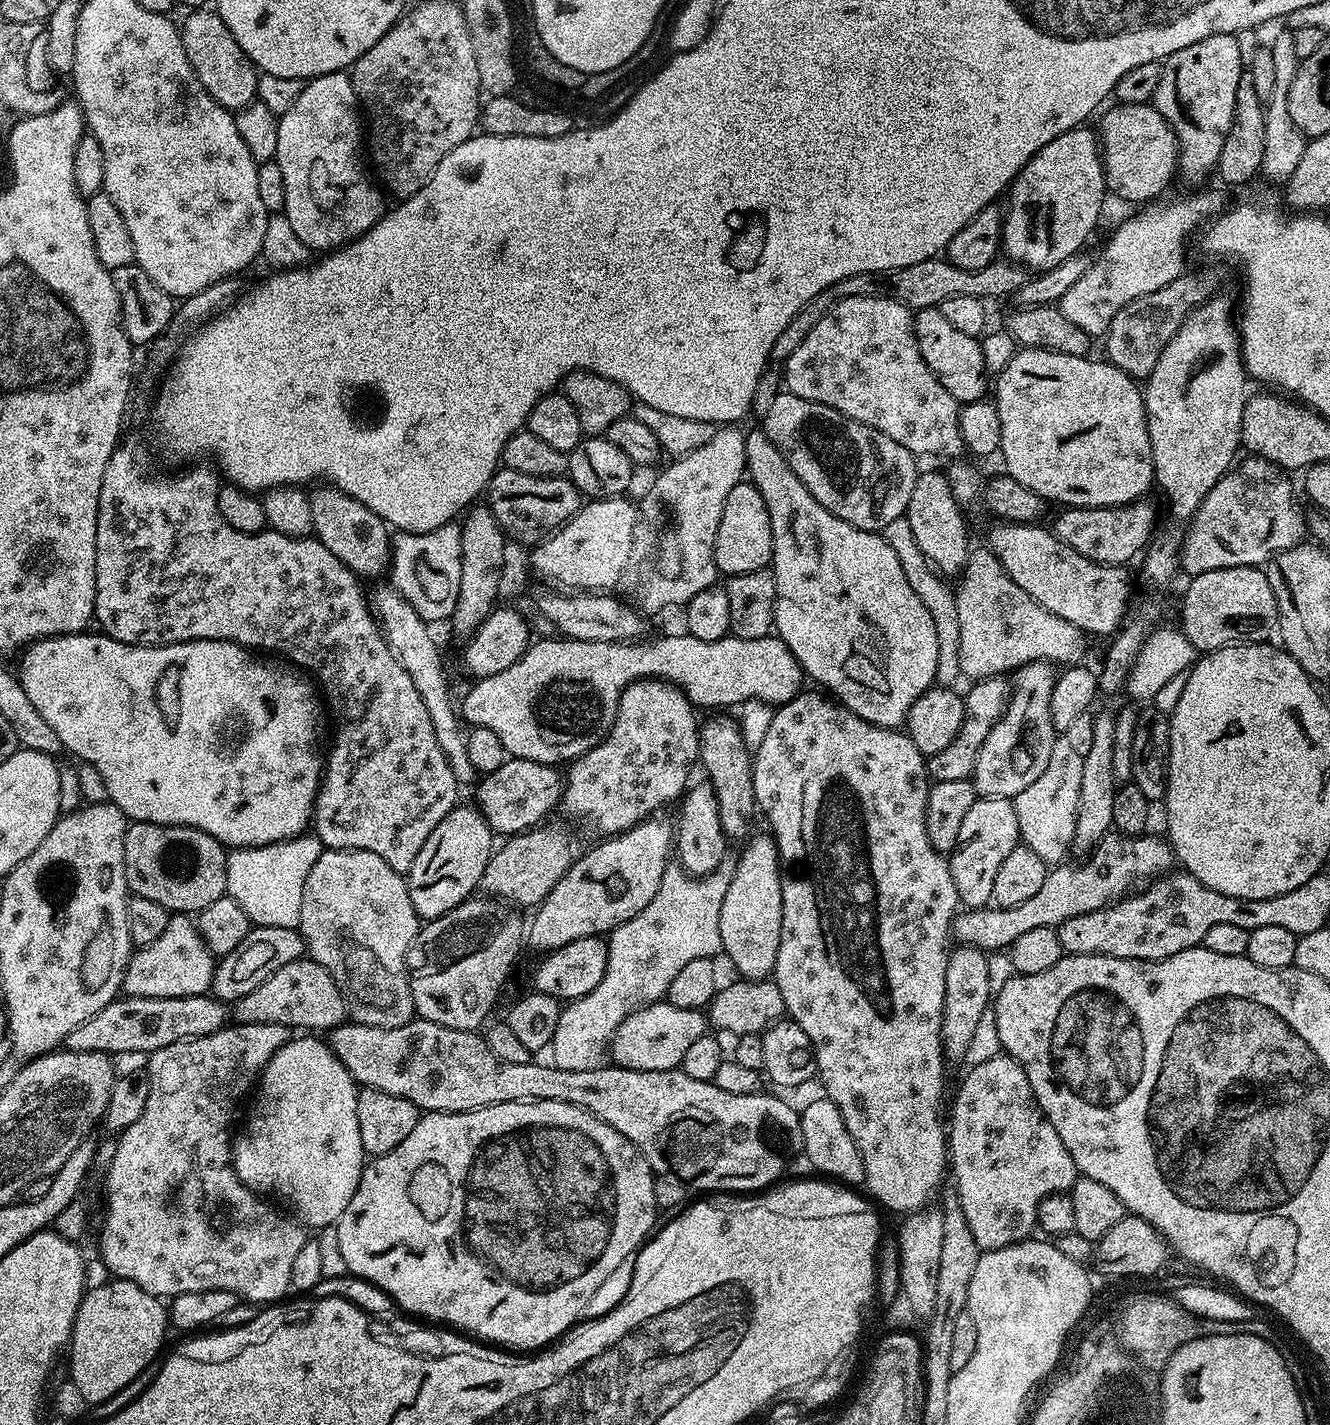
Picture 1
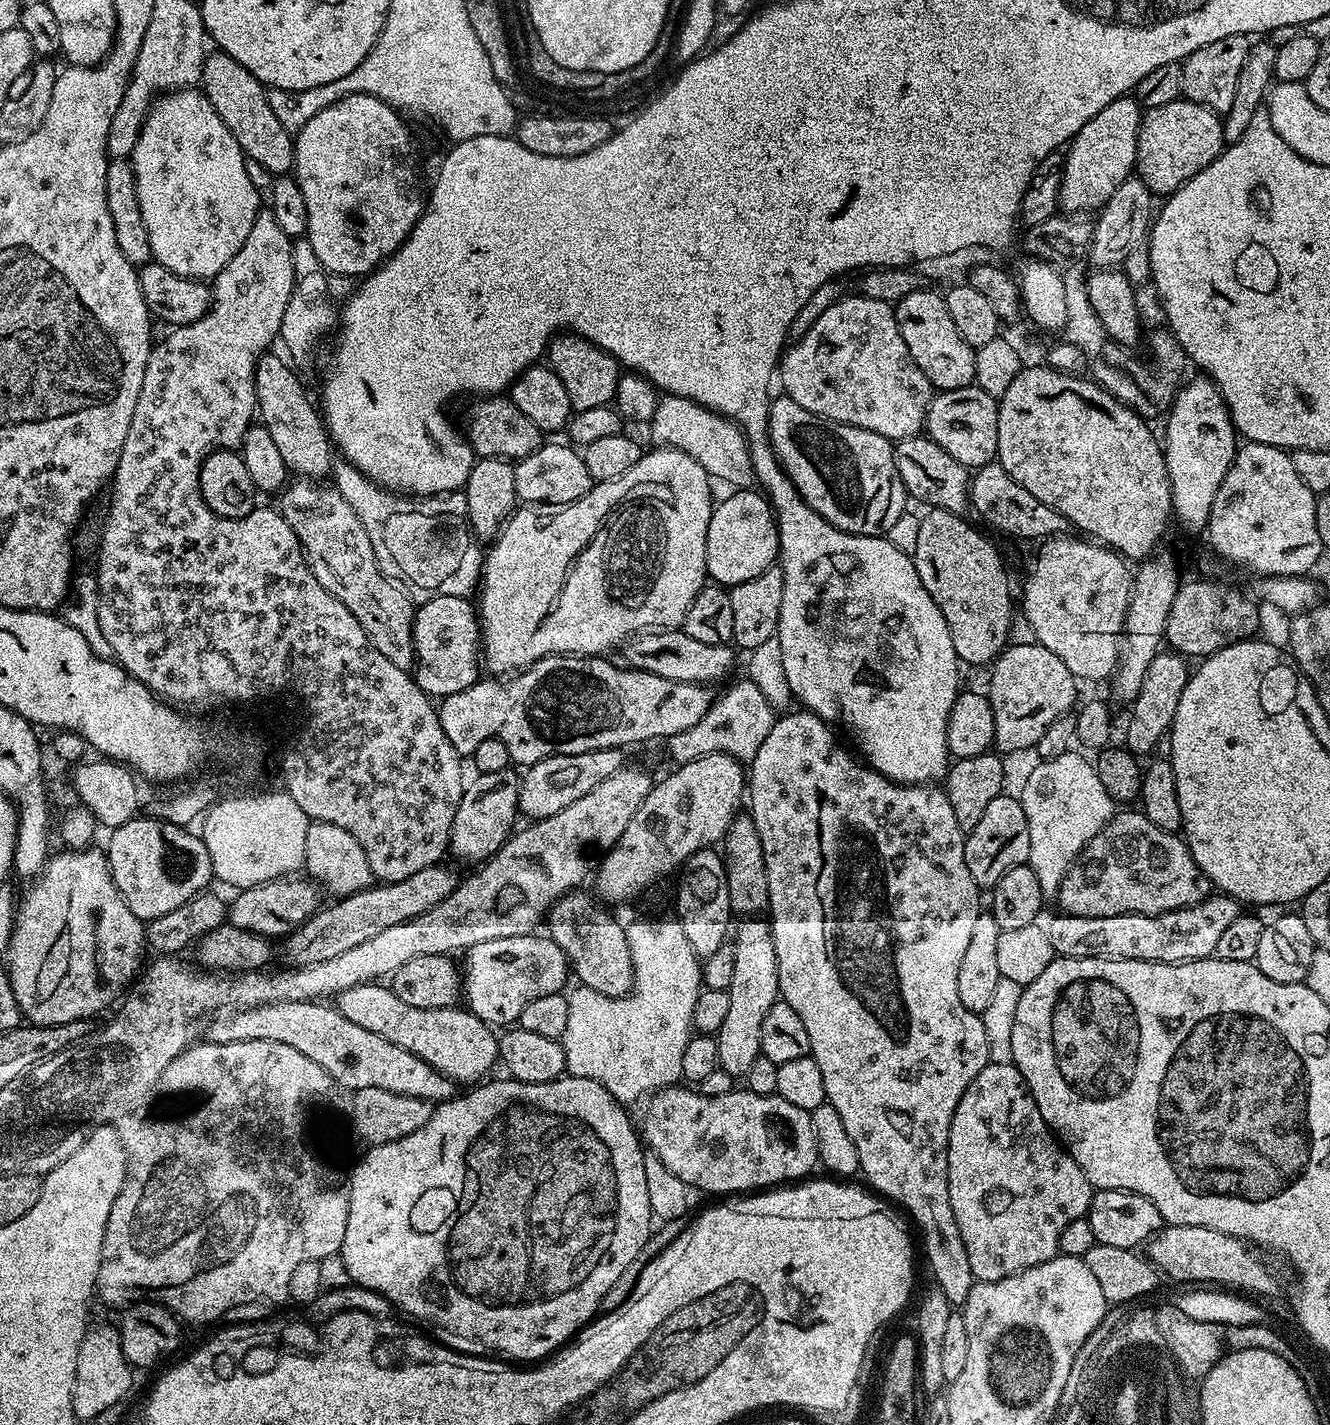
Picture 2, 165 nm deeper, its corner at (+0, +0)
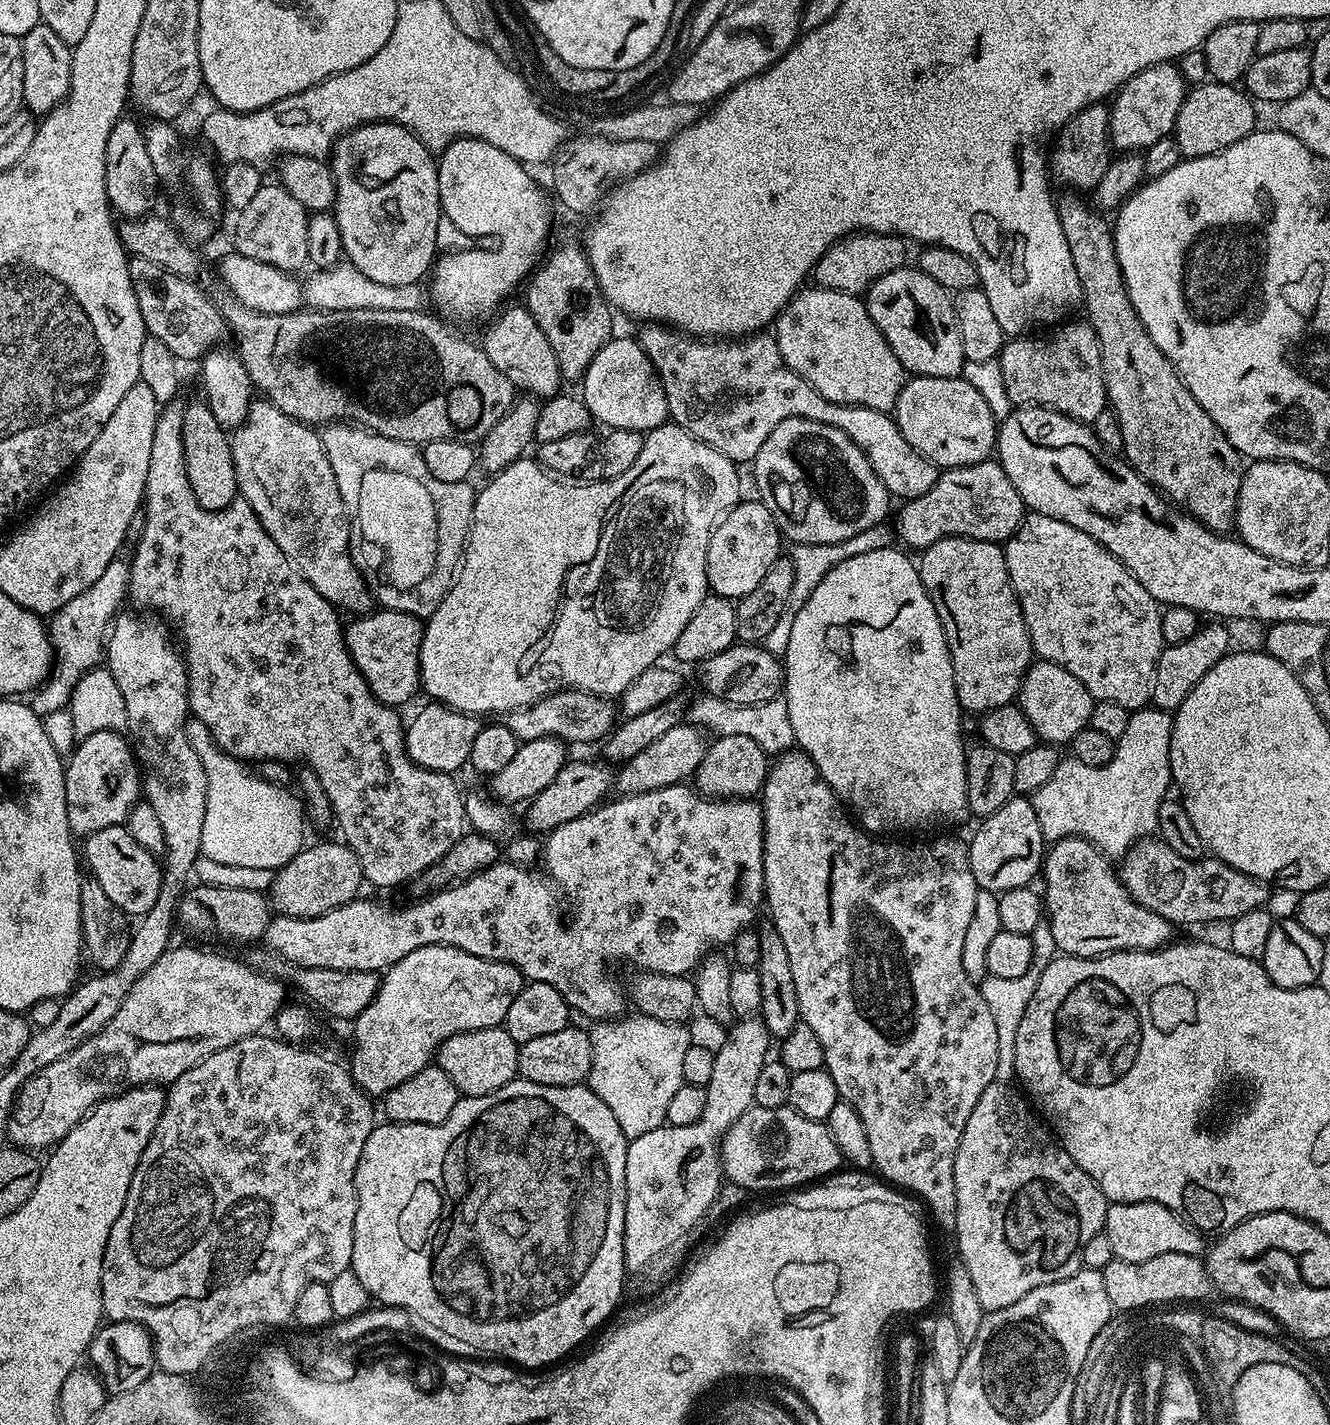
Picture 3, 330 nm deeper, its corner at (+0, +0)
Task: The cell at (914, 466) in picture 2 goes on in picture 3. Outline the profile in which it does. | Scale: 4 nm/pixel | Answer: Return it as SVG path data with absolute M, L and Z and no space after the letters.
M655 322L645 323L641 328L644 329L638 333L638 339L666 390L671 423L685 428L695 440L709 444L714 450L726 454L726 458L730 458L733 462L755 461L758 450L762 450L762 442L766 442L766 438L774 434L774 426L778 426L778 422L786 422L786 418L806 418L822 422L826 426L834 426L842 430L846 438L853 440L866 454L874 474L878 474L882 486L886 486L889 497L900 496L901 501L913 500L926 494L926 490L934 486L938 475L936 465L931 464L922 454L918 454L918 450L914 450L914 446L910 446L906 438L902 438L895 419L889 413L870 410L866 406L835 404L822 398L822 394L818 394L818 390L814 390L814 386L806 382L806 378L802 378L797 372L790 370L790 366L786 366L776 345L775 335L697 338Z

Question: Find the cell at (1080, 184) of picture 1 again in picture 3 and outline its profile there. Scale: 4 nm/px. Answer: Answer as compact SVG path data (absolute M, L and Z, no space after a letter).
M1175 63L1152 64L1134 78L1130 78L1115 93L1110 104L1108 134L1117 153L1140 152L1154 146L1162 138L1172 136L1178 110L1186 95L1184 75Z

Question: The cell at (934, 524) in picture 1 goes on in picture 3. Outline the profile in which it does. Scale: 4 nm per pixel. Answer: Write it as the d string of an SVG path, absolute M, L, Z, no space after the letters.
M947 536L923 549L919 556L920 577L934 602L934 610L938 610L938 618L948 639L961 709L965 713L983 714L998 706L1013 703L1019 697L1024 675L1034 662L1034 653L1016 591L1012 589L1008 577L1003 547L985 540L971 540L965 536Z

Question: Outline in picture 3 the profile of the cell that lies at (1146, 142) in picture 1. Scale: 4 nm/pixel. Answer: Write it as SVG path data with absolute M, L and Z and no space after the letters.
M1209 82L1187 89L1182 110L1174 129L1174 139L1181 157L1215 156L1216 153L1234 146L1242 138L1253 135L1256 128L1256 108L1251 96L1239 87Z

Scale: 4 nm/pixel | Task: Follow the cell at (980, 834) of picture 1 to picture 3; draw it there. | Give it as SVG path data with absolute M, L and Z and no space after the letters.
M1013 795L1011 800L1002 806L1002 810L994 810L994 814L983 817L979 821L980 829L967 841L970 870L974 870L977 889L1001 893L1015 888L1026 888L1033 883L1032 879L1039 877L1046 855L1046 841L1042 834L1042 826L1038 826L1038 814L1034 814L1031 799L1023 795Z

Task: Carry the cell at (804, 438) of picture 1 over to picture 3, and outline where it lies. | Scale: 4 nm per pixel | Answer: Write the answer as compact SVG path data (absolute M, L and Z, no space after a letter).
M786 418L774 426L774 434L762 442L756 459L751 465L756 475L758 499L774 514L781 537L792 544L833 544L846 542L862 530L885 523L890 497L886 486L874 474L864 451L834 426L806 418Z

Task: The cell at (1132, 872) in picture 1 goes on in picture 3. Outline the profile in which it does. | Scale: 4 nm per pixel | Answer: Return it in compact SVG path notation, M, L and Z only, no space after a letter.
M1159 838L1139 840L1119 861L1118 875L1139 904L1166 918L1173 926L1208 924L1211 920L1231 922L1269 903L1269 885L1215 858L1182 858L1182 854L1170 850Z

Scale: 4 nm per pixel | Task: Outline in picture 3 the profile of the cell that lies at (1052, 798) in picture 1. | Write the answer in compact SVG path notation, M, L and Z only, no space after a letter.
M1155 706L1135 709L1128 717L1126 734L1116 741L1114 758L1106 766L1095 768L1075 758L1061 759L1050 782L1030 796L1045 841L1080 836L1109 857L1123 858L1139 840L1151 837L1158 829L1158 806L1172 784L1172 718L1173 713Z

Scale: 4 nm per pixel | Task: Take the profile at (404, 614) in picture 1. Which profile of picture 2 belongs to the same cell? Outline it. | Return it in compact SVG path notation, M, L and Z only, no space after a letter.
M303 478L293 479L279 493L279 514L282 518L286 518L286 526L294 530L298 542L304 547L304 557L308 560L314 578L318 578L318 582L322 582L324 589L334 598L338 598L338 602L342 602L342 606L346 606L346 610L350 610L354 618L358 618L362 630L366 630L378 654L386 654L386 658L390 658L394 666L405 670L411 669L414 664L412 655L413 601L407 591L394 583L378 566L378 558L374 558L374 546L370 546L370 534L366 534L366 526L362 526L358 514L350 510L350 502L342 498L342 494L335 486L328 485L327 488L326 485L327 483L324 482Z

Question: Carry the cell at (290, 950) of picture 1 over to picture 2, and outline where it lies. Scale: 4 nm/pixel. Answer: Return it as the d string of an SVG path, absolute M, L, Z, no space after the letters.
M432 864L426 870L418 870L418 874L410 874L410 878L402 878L402 882L386 884L377 883L371 888L363 888L361 892L355 892L349 896L341 896L332 905L321 907L306 922L302 922L293 932L283 937L284 964L289 968L301 968L302 966L314 966L314 962L330 962L330 958L338 958L338 954L350 950L354 946L362 946L366 938L374 938L374 934L386 930L386 926L398 926L398 922L406 922L418 914L426 914L442 902L456 888L458 876L455 876L450 869L440 864Z

